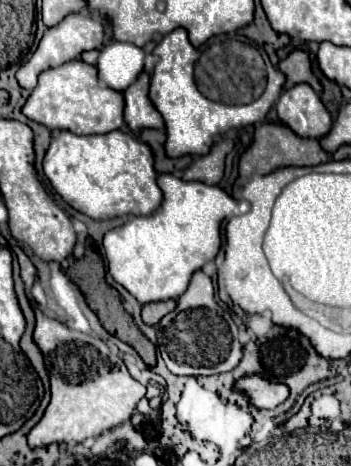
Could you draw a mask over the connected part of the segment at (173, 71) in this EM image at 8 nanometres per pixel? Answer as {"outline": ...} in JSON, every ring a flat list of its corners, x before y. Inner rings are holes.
{"outline":[[176,28,174,32,166,34,154,48,152,54,158,56,158,62,154,66,154,72,150,76,150,90,148,98,154,104,154,108,162,114,164,118,164,130,166,130,166,142,164,150,168,158,180,158,180,156,204,156,210,152,214,144,214,136,228,132,232,128,244,128,252,126,256,122,262,122,270,108,274,106,276,98,282,92,282,86,286,82,286,76,276,70,264,50,260,53,266,63,267,85,264,94,254,100,248,106,224,106,218,102,212,102,204,98,196,84,194,84,194,64,200,56,200,50,190,44,188,32,184,28]]}

